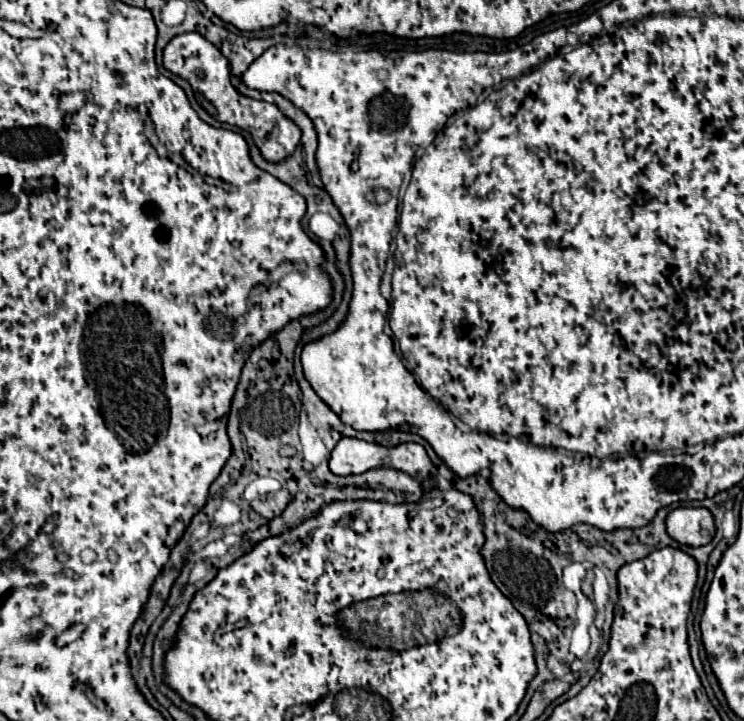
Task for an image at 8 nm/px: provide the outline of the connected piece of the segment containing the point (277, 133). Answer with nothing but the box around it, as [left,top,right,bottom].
[163,32,301,162]

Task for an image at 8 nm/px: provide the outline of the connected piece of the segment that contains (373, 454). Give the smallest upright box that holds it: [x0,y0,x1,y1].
[329,438,433,483]

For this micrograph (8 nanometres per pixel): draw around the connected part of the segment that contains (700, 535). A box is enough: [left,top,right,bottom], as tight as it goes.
[667,508,715,546]

